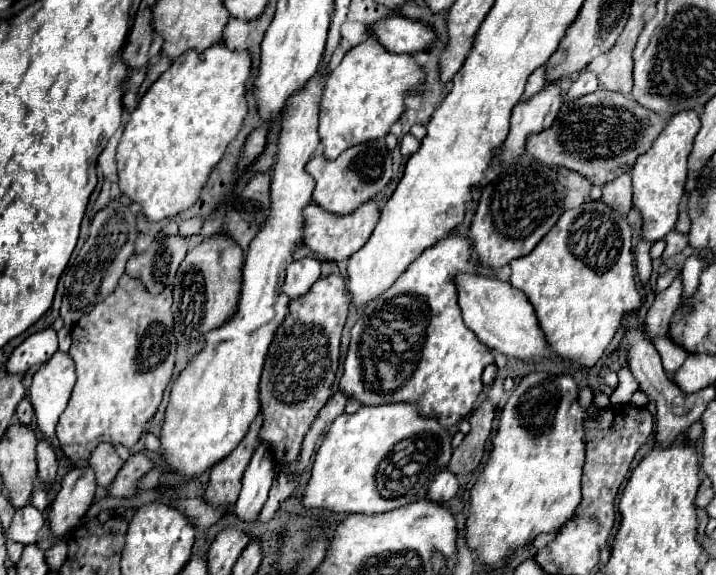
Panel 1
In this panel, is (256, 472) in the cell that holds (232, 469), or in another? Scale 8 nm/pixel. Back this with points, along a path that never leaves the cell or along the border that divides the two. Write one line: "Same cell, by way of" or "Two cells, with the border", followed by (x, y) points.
Two cells, with the border (230, 507), (235, 505), (235, 502), (238, 500), (242, 488), (243, 474), (247, 466), (249, 466), (254, 451)

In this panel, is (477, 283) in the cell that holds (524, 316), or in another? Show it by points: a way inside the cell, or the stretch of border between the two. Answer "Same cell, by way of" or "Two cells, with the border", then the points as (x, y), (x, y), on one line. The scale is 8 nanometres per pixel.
Same cell, by way of (499, 293)

